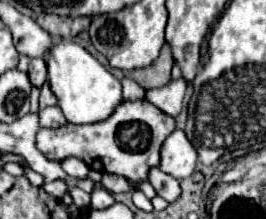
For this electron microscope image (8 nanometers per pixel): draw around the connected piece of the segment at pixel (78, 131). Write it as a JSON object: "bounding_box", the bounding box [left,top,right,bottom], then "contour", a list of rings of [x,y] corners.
{"bounding_box":[36,100,174,180],"contour":[[[148,100],[122,102],[102,122],[96,124],[64,124],[62,128],[40,128],[36,134],[38,150],[48,158],[62,162],[68,156],[82,160],[88,168],[122,176],[126,180],[148,180],[150,168],[160,164],[160,146],[174,132],[174,118],[160,112]]]}

